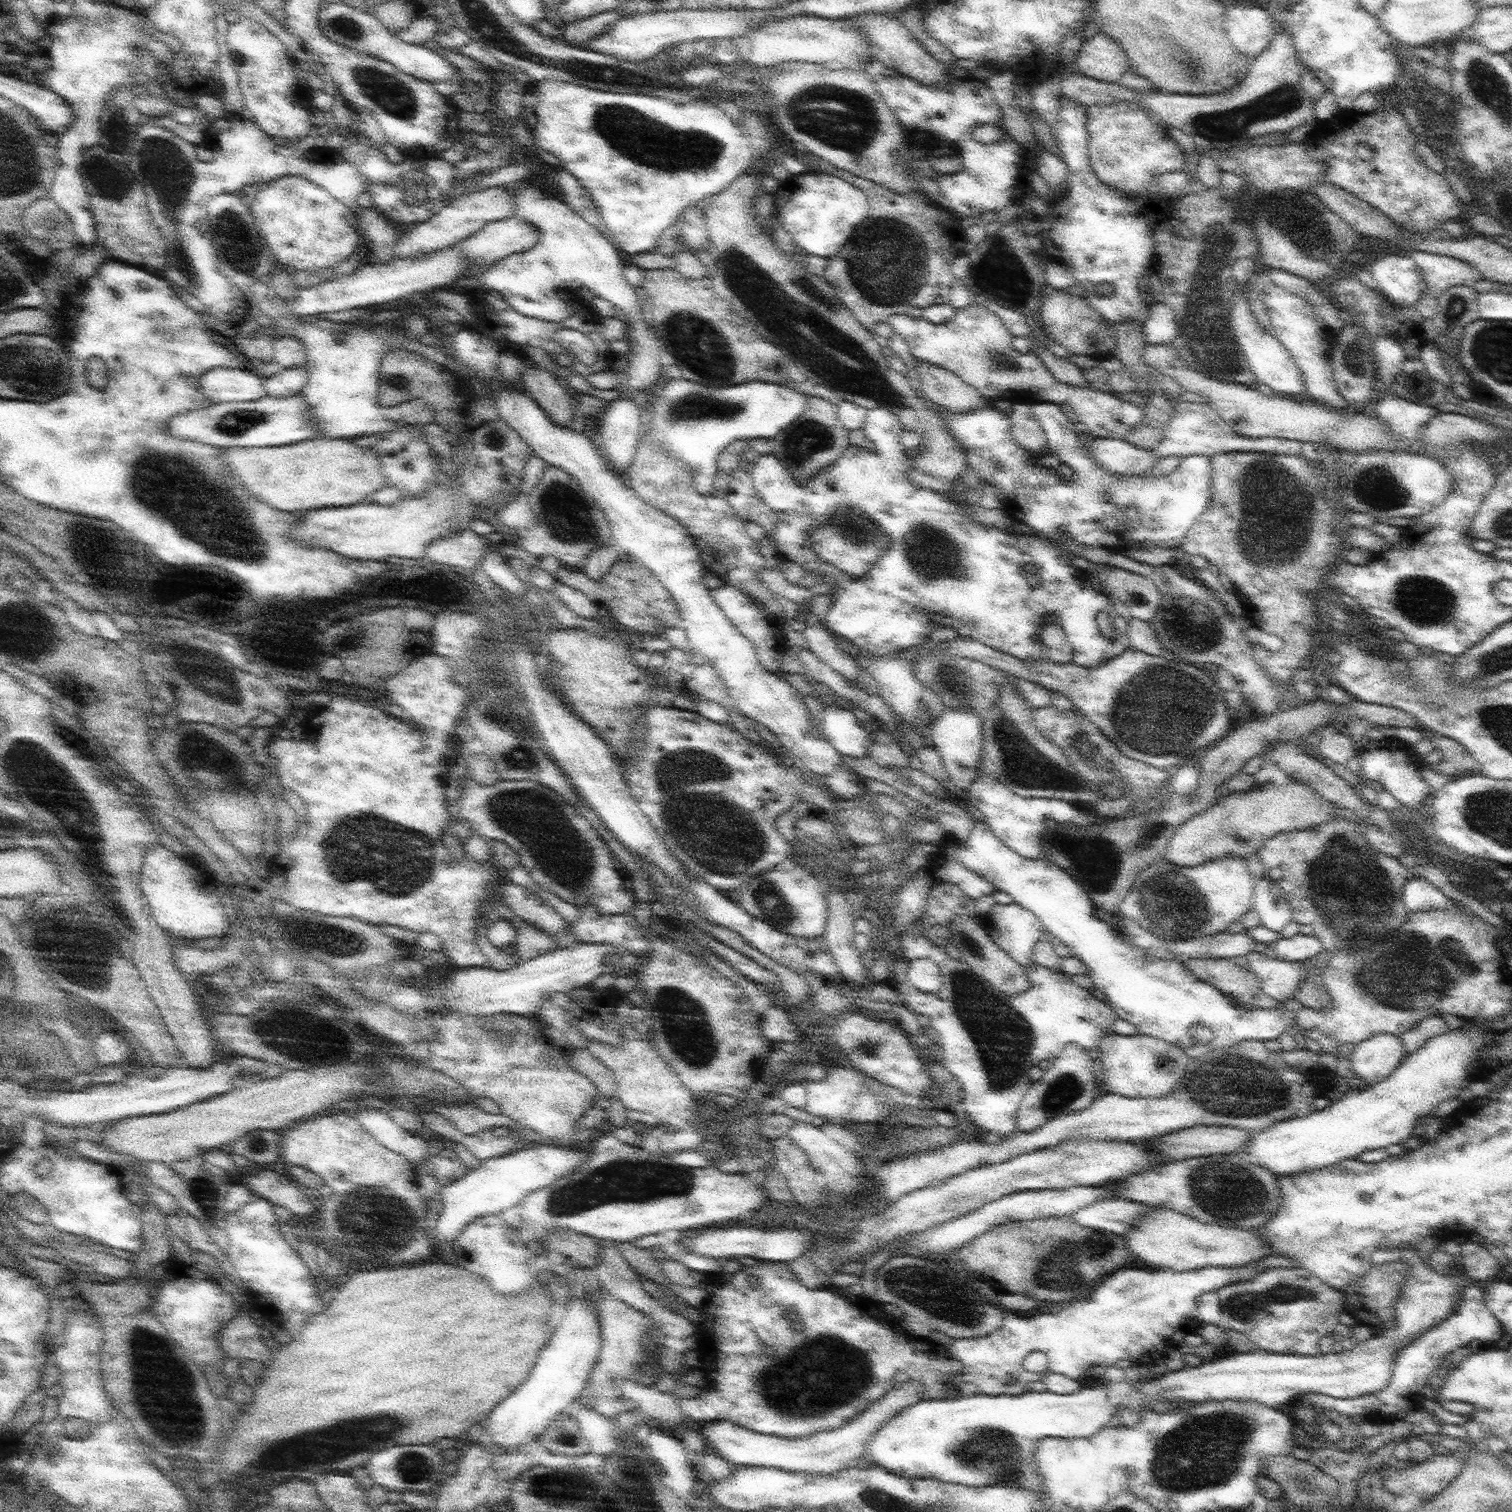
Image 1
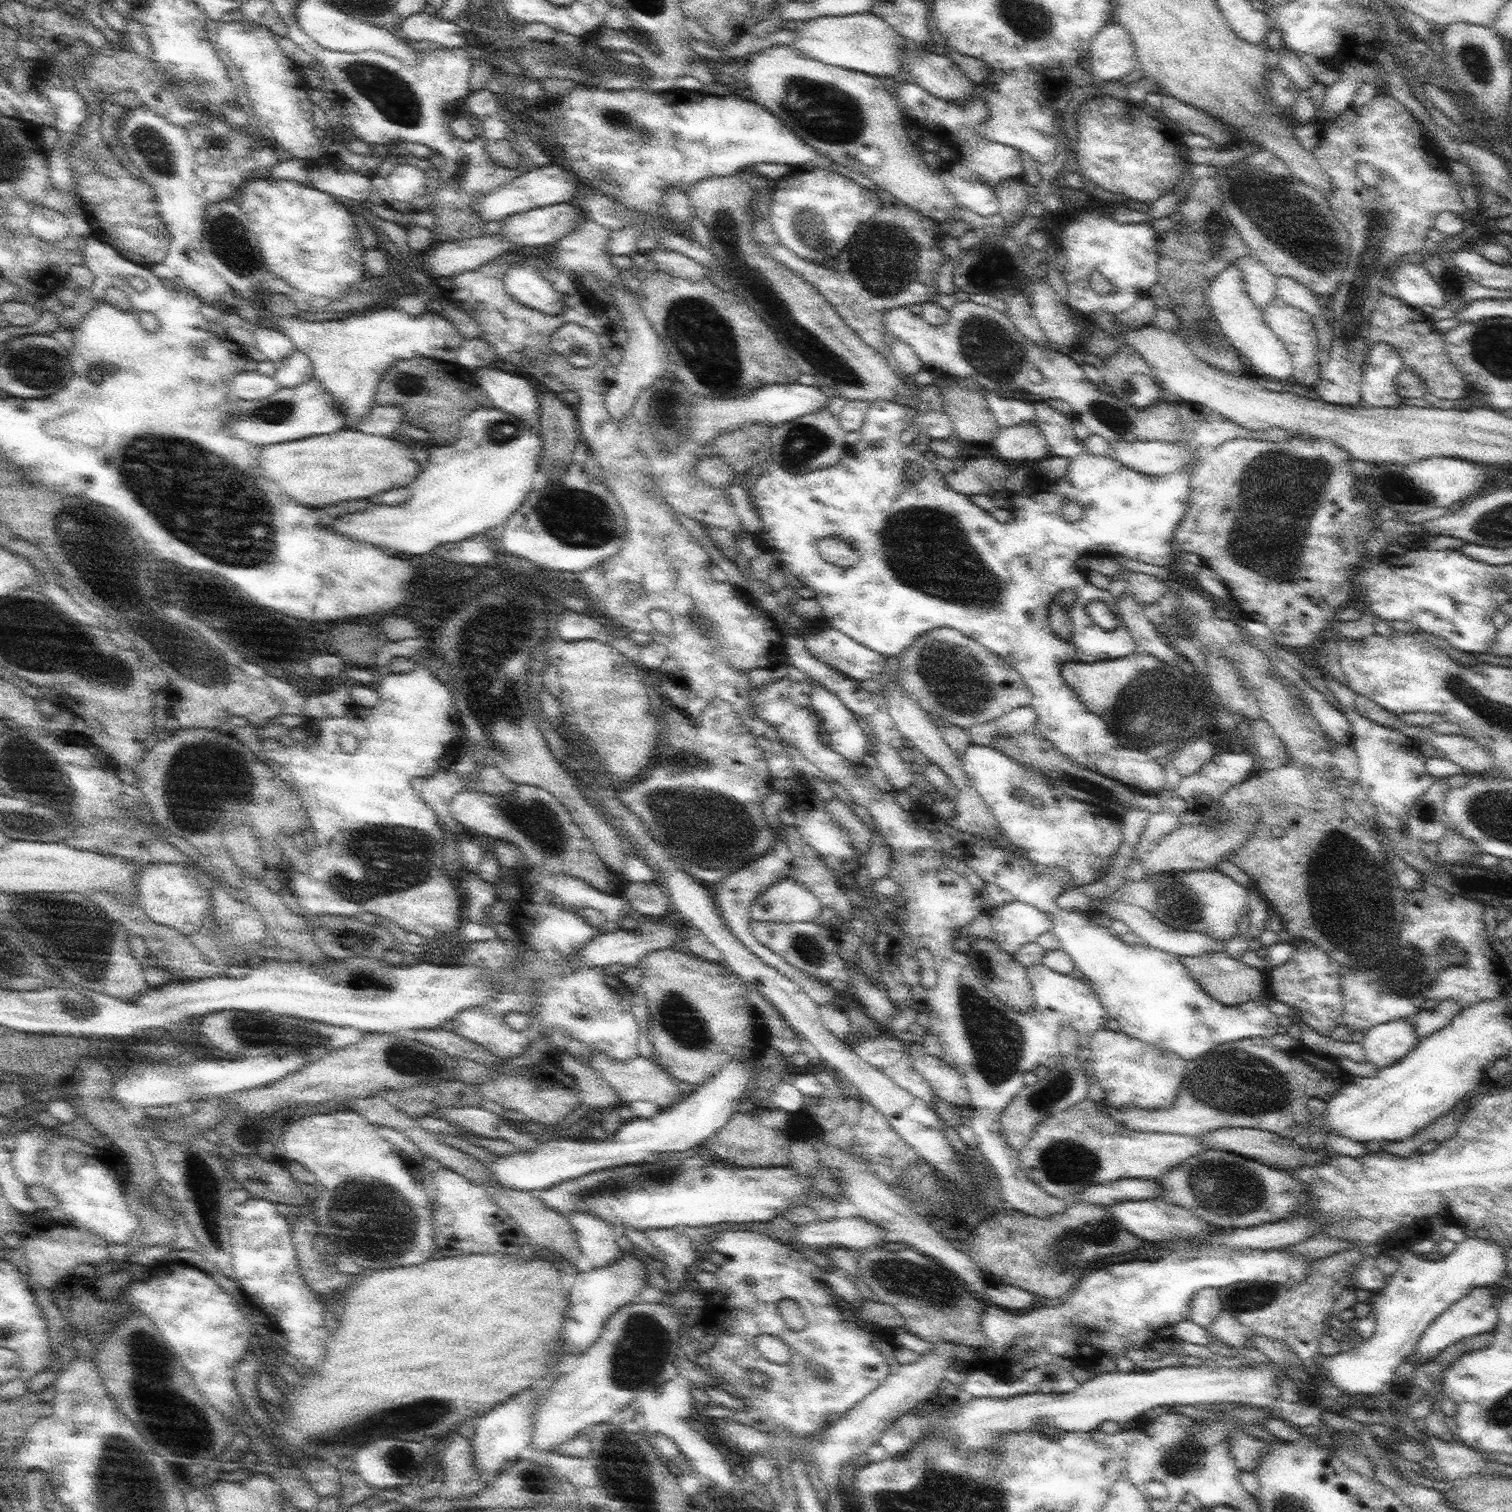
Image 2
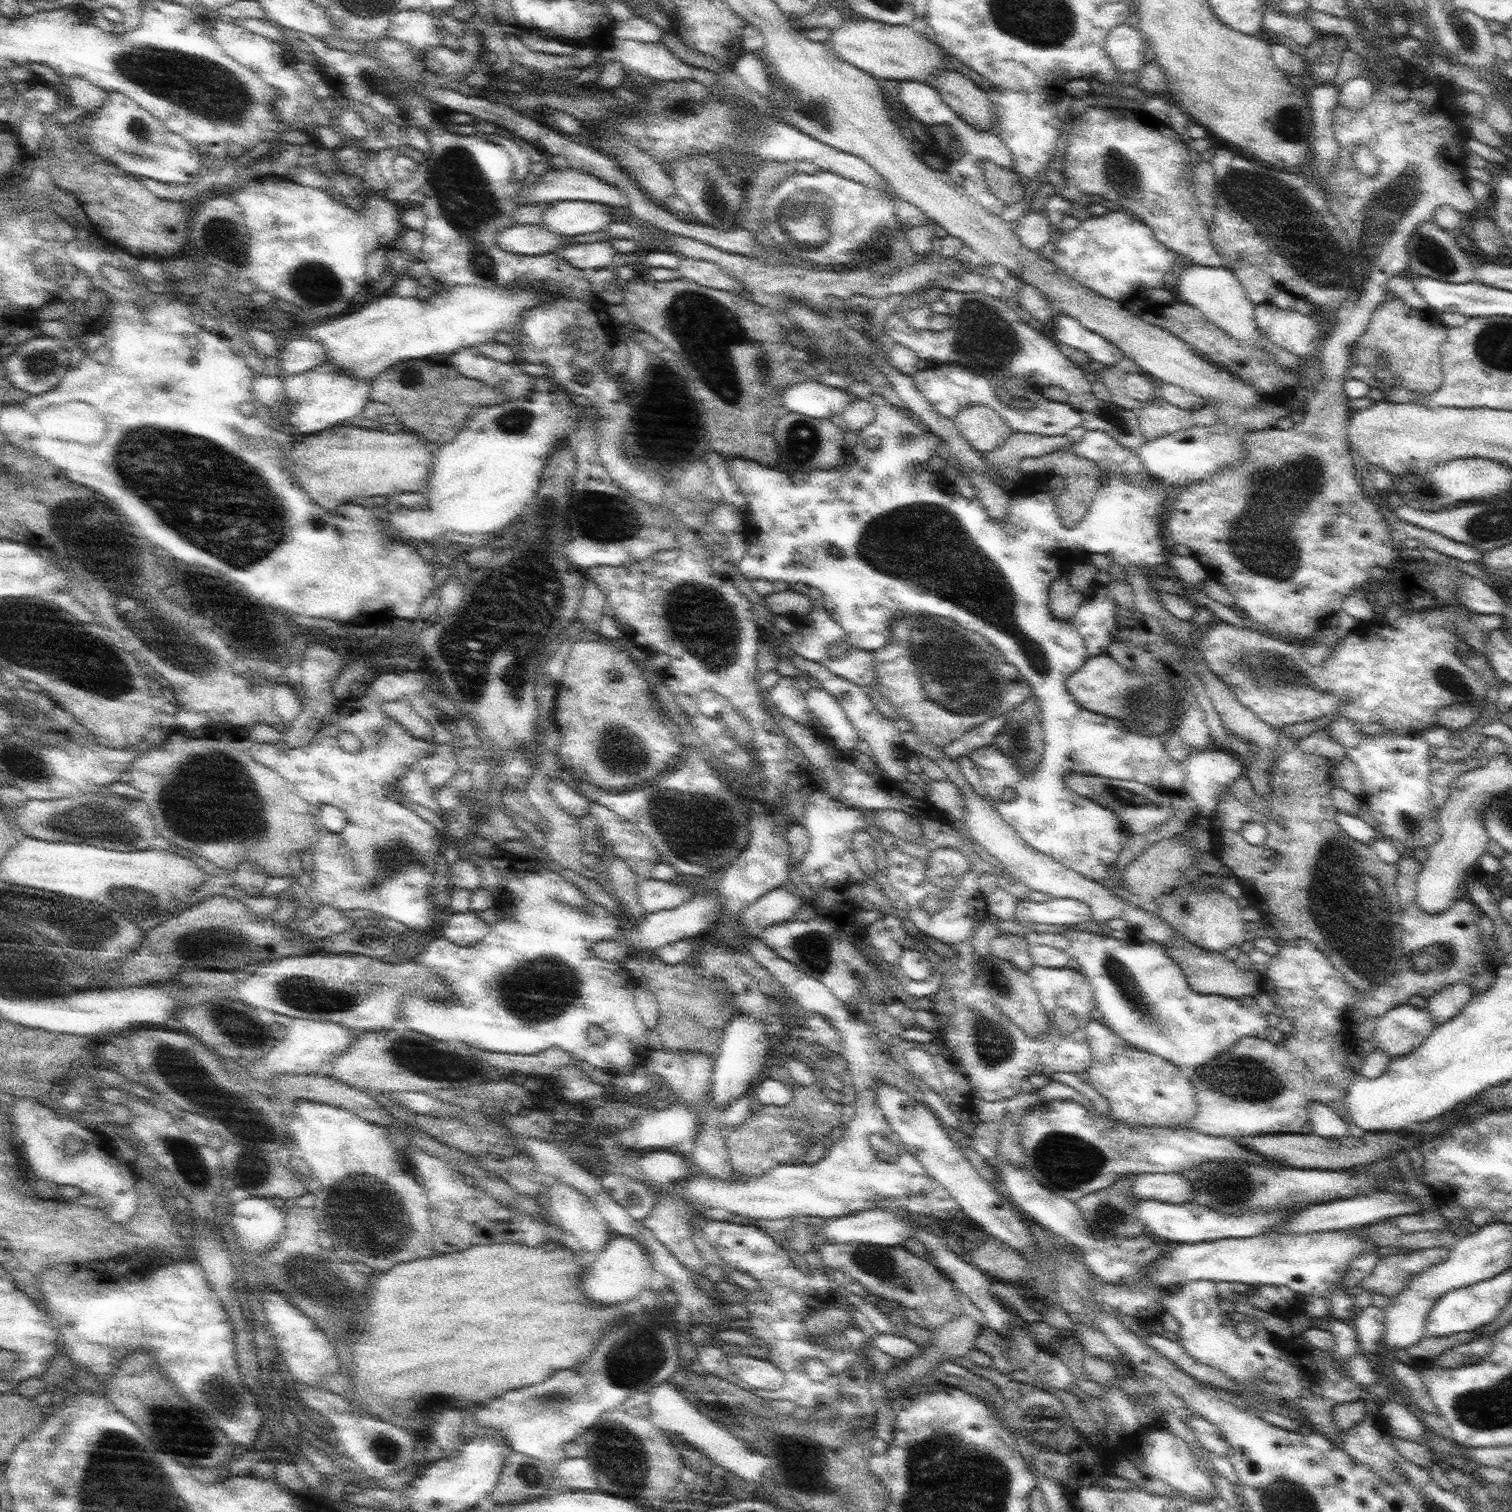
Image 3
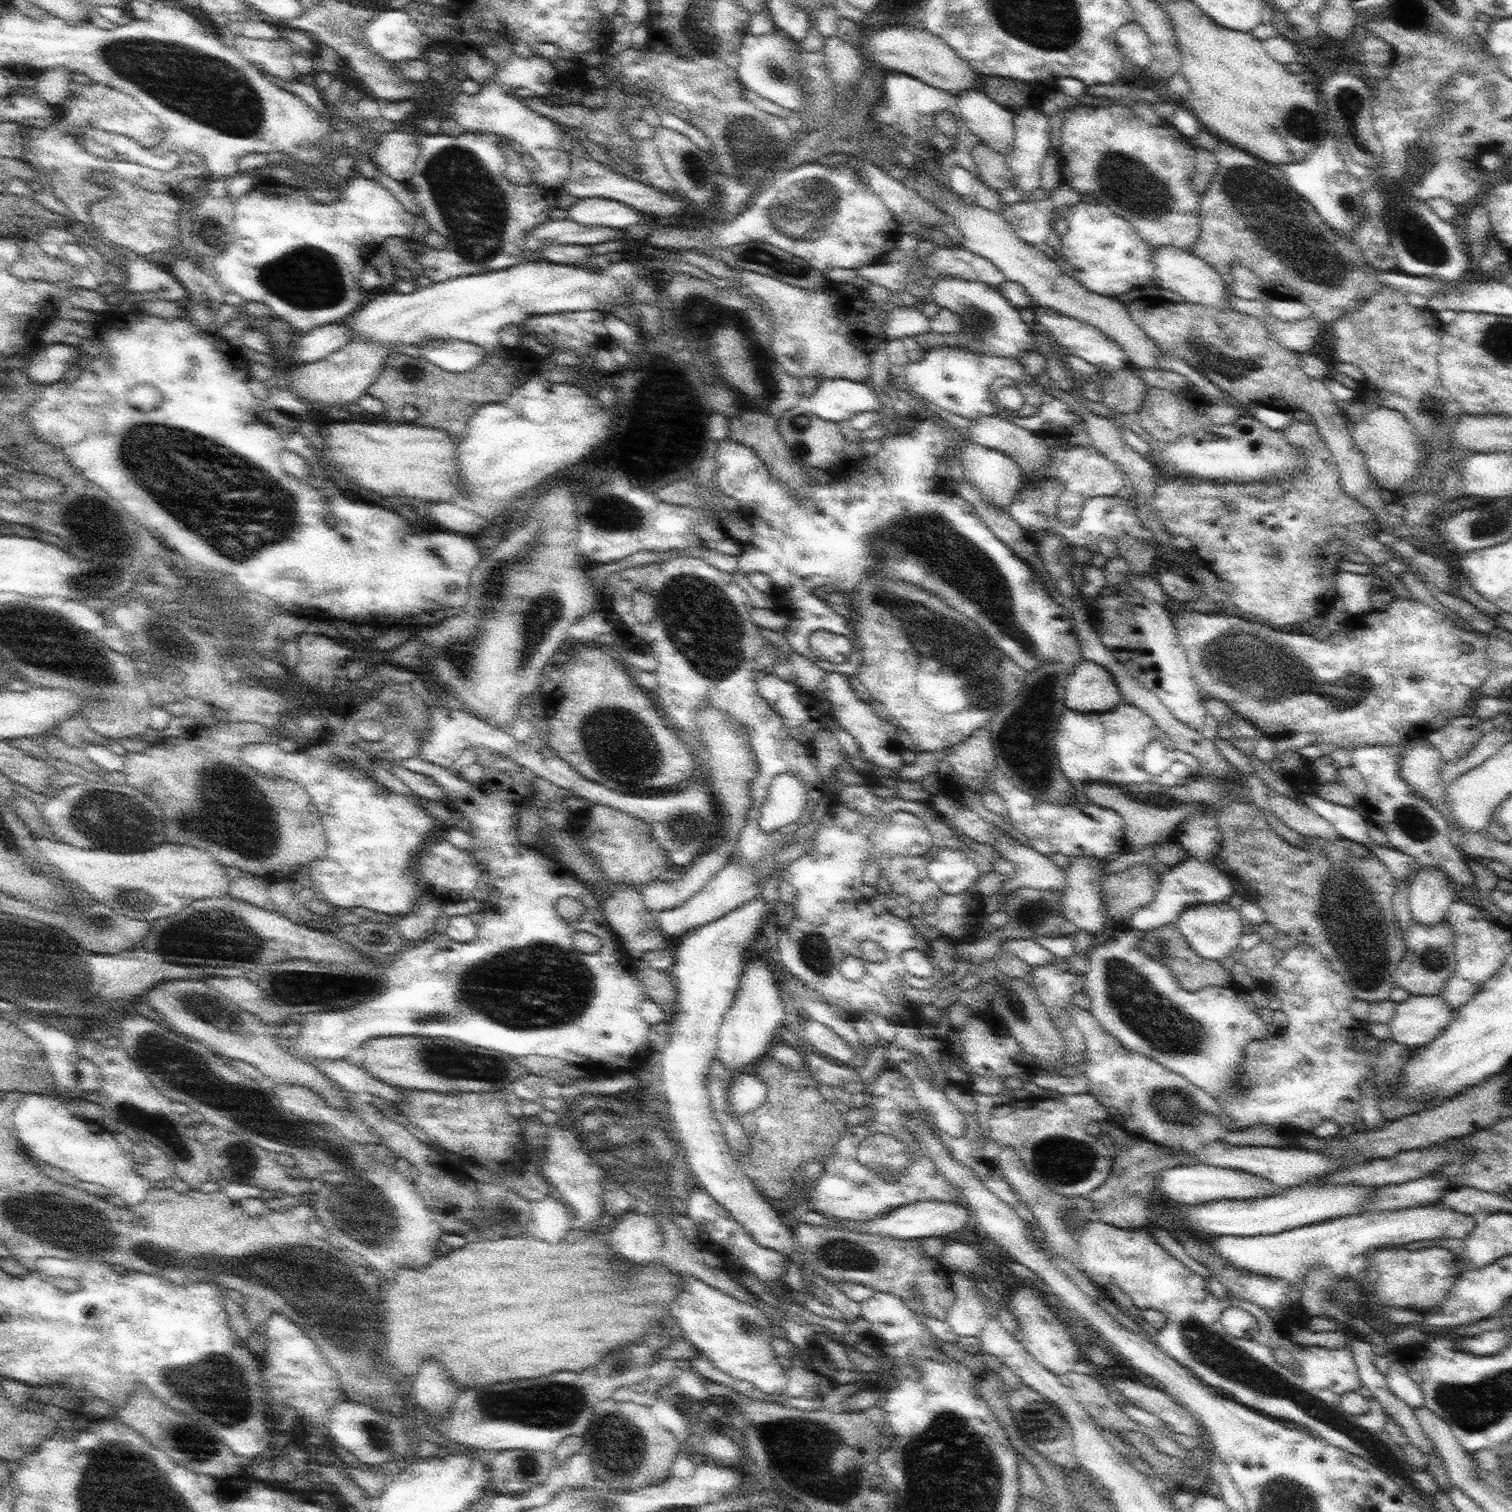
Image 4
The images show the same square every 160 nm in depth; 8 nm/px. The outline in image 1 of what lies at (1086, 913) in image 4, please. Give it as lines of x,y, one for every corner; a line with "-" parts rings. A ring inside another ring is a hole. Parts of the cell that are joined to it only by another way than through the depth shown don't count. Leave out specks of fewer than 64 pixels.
996,903
985,915
981,915
981,925
994,942
1020,965
1034,964
1034,948
1045,934
1043,922
1021,904

